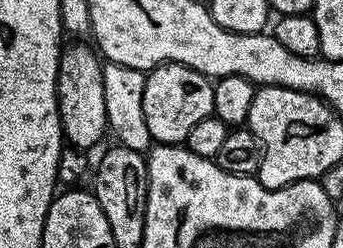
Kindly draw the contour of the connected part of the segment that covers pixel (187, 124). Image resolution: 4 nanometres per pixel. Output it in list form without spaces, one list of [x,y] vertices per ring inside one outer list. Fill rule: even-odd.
[[[167,61],[145,76],[145,124],[149,126],[152,142],[160,145],[182,145],[189,131],[201,123],[201,119],[212,116],[215,81],[193,67],[185,67],[176,61]]]

